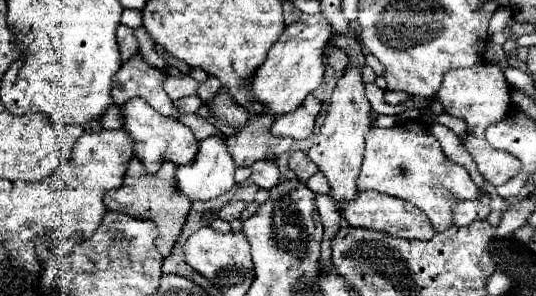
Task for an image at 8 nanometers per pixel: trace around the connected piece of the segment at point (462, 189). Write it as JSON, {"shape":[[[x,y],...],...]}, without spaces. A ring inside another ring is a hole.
{"shape":[[[405,124],[393,128],[373,128],[365,138],[365,158],[361,174],[357,178],[357,190],[377,190],[389,196],[397,196],[423,210],[437,232],[447,230],[451,220],[451,200],[477,200],[479,186],[471,180],[469,172],[449,160],[439,140],[427,126],[407,130]]]}

